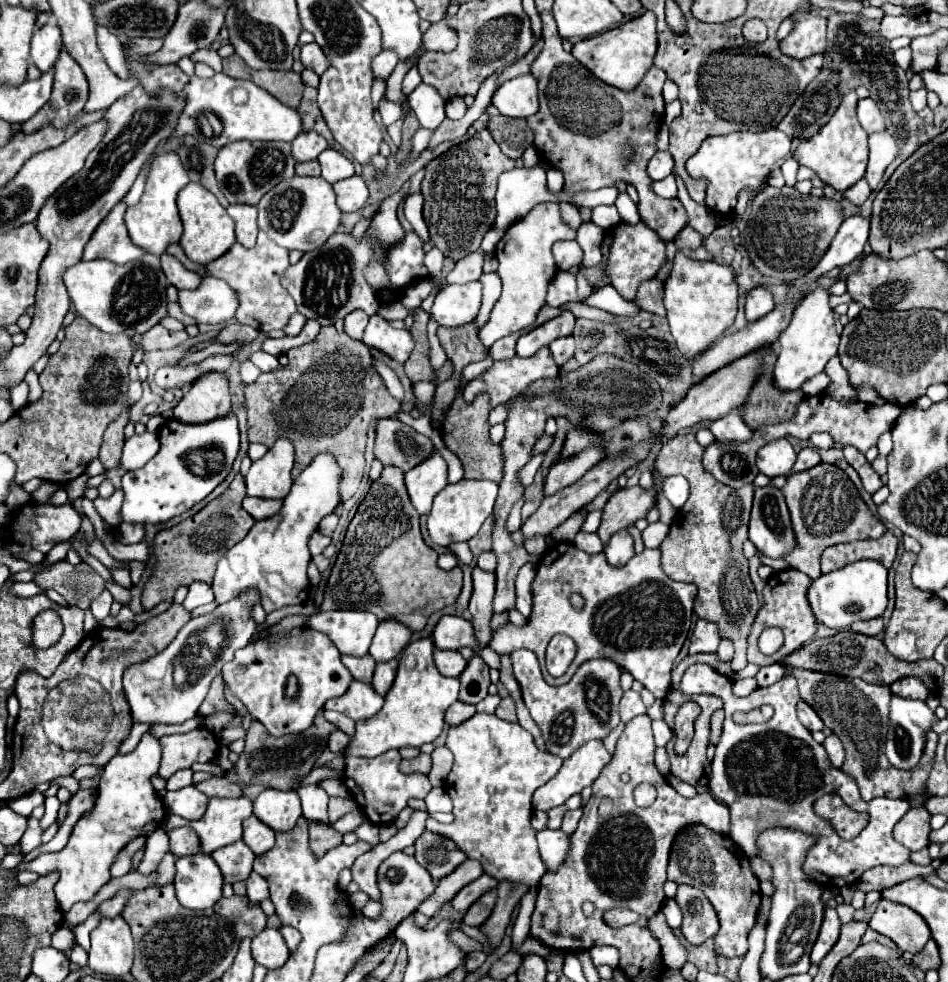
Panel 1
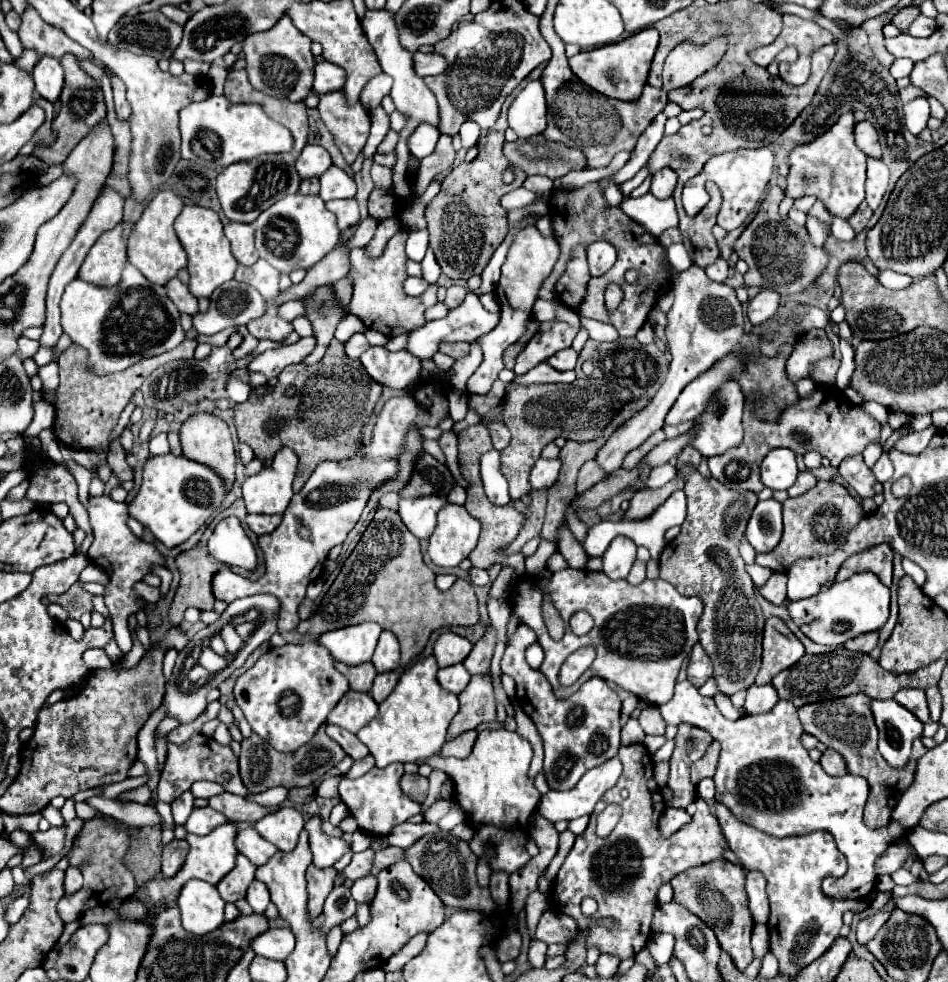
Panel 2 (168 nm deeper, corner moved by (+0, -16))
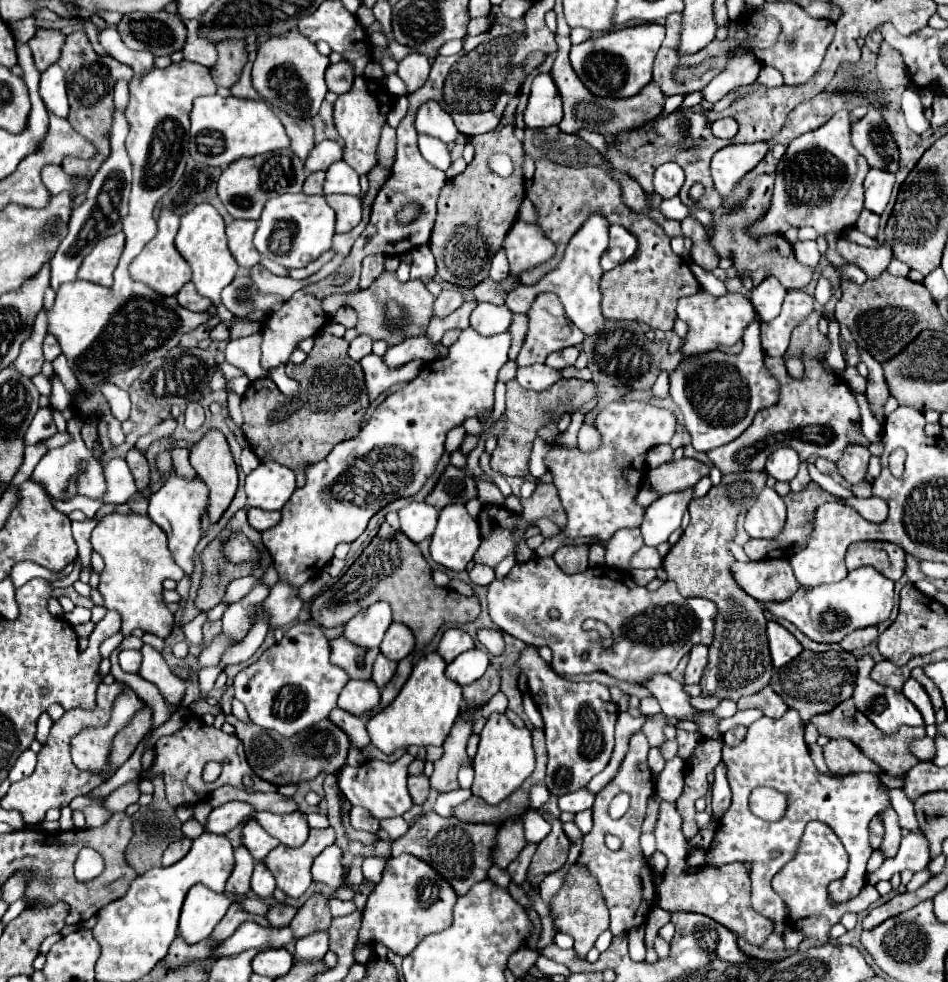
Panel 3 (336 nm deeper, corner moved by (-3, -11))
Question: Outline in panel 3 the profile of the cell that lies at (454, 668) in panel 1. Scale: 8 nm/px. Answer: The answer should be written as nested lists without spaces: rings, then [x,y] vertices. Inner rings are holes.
[[[474,647],[470,651],[464,651],[464,655],[458,655],[448,667],[446,667],[446,677],[456,681],[458,685],[468,685],[474,683],[476,679],[480,679],[488,667],[488,655]]]

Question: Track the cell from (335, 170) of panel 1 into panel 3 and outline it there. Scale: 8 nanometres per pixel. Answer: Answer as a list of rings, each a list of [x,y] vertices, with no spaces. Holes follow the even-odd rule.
[[[336,161],[326,171],[324,181],[324,195],[330,193],[346,193],[346,195],[360,195],[360,181],[358,173],[348,167],[344,161]]]

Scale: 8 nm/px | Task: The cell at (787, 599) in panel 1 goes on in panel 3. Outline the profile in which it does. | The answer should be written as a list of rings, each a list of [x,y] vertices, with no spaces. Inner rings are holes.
[[[768,621],[766,635],[768,635],[770,653],[772,653],[772,663],[776,669],[790,663],[802,651],[802,645],[796,641],[796,637],[774,621]]]

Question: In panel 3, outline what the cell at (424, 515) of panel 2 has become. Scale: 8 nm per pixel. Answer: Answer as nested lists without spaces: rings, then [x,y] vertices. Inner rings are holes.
[[[412,501],[408,507],[398,511],[400,517],[400,531],[414,543],[428,539],[434,533],[438,511],[428,503]]]

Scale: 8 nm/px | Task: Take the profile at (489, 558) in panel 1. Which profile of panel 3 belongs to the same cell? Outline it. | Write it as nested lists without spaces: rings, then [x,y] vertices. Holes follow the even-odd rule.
[[[474,565],[474,569],[470,571],[470,579],[476,585],[490,585],[494,581],[494,569],[486,565]]]

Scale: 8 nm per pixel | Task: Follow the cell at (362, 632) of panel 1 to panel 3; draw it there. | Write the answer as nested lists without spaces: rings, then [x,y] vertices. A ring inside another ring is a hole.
[[[378,601],[352,617],[344,627],[344,637],[360,647],[380,647],[386,629],[392,623],[392,609],[386,601]]]

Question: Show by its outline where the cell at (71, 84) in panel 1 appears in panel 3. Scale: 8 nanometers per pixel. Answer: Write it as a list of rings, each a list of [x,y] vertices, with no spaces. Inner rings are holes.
[[[70,33],[66,37],[58,65],[64,69],[64,75],[66,75],[66,87],[68,87],[68,99],[70,99],[68,121],[80,135],[84,135],[88,141],[92,141],[98,149],[94,159],[82,161],[82,159],[68,157],[68,159],[64,159],[62,167],[70,175],[86,175],[86,179],[92,179],[94,171],[98,171],[98,167],[104,163],[106,155],[110,155],[110,127],[112,127],[112,117],[114,117],[114,99],[112,99],[114,85],[118,79],[130,81],[132,69],[128,65],[118,63],[110,55],[98,55],[92,49],[86,33]]]

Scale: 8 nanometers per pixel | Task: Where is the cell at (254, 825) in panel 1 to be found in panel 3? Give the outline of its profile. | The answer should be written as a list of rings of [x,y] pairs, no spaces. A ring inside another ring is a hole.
[[[250,817],[246,821],[246,825],[242,827],[242,845],[250,851],[250,855],[256,859],[256,861],[262,861],[274,847],[280,845],[278,839],[274,839],[272,835],[268,835],[260,823]]]

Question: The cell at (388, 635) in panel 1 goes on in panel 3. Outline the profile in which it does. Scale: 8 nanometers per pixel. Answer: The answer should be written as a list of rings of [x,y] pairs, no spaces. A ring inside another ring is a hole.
[[[392,623],[384,635],[380,651],[392,661],[402,661],[414,651],[414,645],[416,645],[414,633],[402,623]]]

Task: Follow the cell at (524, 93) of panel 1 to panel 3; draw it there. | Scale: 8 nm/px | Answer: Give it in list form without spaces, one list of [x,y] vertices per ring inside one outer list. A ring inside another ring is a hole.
[[[536,75],[532,81],[532,91],[528,107],[524,111],[526,127],[550,127],[562,121],[562,99],[552,75]]]

